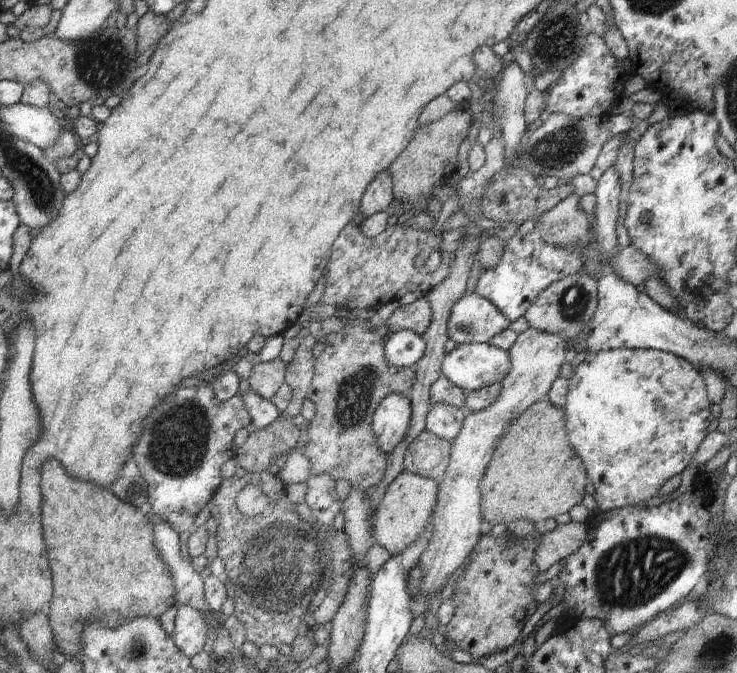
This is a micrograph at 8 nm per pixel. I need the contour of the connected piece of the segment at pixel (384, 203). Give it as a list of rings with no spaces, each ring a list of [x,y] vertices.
[[[386,170],[378,174],[366,187],[360,210],[364,218],[367,218],[376,212],[385,211],[390,205],[395,205],[394,198],[391,174]]]

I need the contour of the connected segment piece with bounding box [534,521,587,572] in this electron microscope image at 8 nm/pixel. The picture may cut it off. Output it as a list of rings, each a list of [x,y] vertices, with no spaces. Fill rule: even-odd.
[[[575,521],[558,525],[552,531],[542,531],[540,544],[535,550],[535,565],[541,572],[548,570],[576,552],[586,540],[586,535],[586,525]]]

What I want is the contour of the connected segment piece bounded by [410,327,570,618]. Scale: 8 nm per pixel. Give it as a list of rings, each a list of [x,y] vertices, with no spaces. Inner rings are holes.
[[[532,327],[518,335],[508,354],[511,358],[511,369],[501,382],[498,398],[488,408],[475,413],[470,412],[464,419],[462,430],[451,442],[449,465],[438,483],[437,503],[432,516],[433,534],[418,562],[423,570],[423,591],[419,597],[412,600],[410,610],[413,612],[413,618],[428,612],[431,598],[466,561],[482,537],[479,484],[498,441],[504,436],[509,424],[531,404],[547,400],[552,382],[558,378],[560,366],[570,357],[567,342],[560,335],[542,332]]]

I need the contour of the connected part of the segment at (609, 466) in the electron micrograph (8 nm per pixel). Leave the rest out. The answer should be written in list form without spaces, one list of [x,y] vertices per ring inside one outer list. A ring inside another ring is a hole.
[[[610,349],[588,353],[569,380],[565,429],[594,486],[597,512],[607,512],[658,496],[659,488],[693,462],[713,418],[704,379],[697,368],[675,354],[658,349]]]

